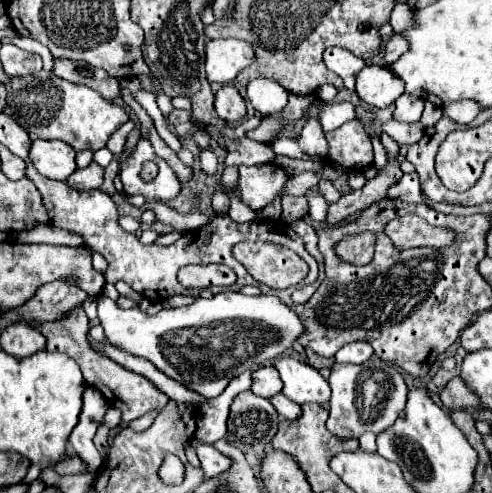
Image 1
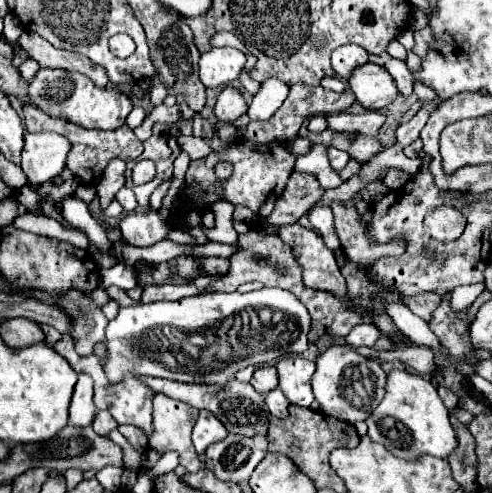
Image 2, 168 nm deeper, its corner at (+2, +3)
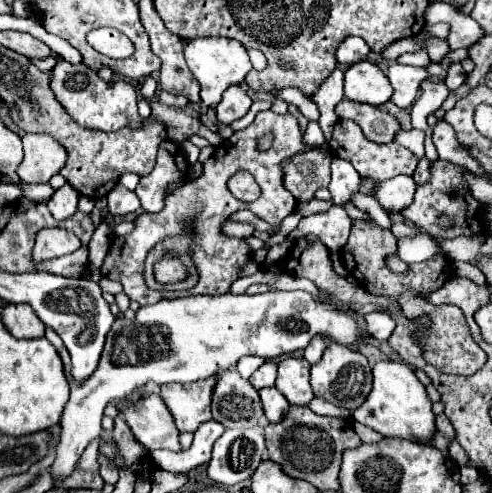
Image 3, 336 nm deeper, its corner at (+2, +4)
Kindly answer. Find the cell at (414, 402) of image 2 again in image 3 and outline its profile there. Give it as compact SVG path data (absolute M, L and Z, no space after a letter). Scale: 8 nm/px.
M384 360L372 368L372 374L374 374L372 392L368 394L366 402L352 412L354 420L364 426L374 428L376 432L384 436L394 436L394 438L404 438L404 440L418 438L418 440L430 442L436 430L432 402L428 400L426 388L420 384L414 370L404 362Z

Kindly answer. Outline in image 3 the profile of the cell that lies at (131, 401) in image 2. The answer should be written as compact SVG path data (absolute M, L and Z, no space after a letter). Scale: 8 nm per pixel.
M148 394L146 398L138 400L138 404L128 404L126 400L118 402L120 414L128 422L136 440L150 448L166 448L172 452L180 452L178 442L178 428L174 426L174 416L170 414L168 406L162 402L158 394Z

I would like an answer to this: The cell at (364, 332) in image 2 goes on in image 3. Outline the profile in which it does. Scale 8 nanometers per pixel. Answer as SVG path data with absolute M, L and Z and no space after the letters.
M372 312L366 316L366 332L372 338L388 340L390 334L394 332L394 328L396 328L396 322L386 312Z

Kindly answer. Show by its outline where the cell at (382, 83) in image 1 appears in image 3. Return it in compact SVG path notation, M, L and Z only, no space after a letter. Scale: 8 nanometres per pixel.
M358 62L346 70L344 94L348 100L382 106L392 96L392 86L386 74L372 62Z

